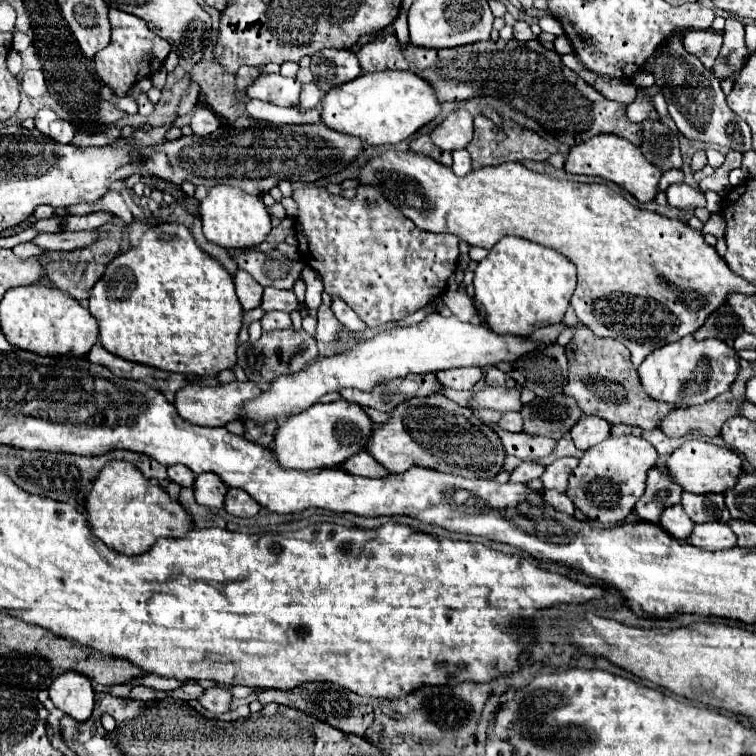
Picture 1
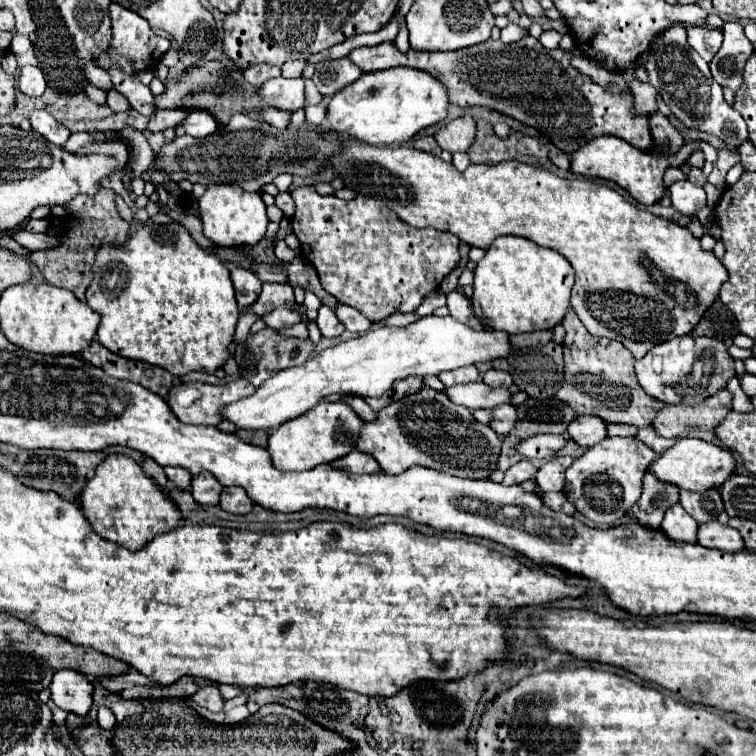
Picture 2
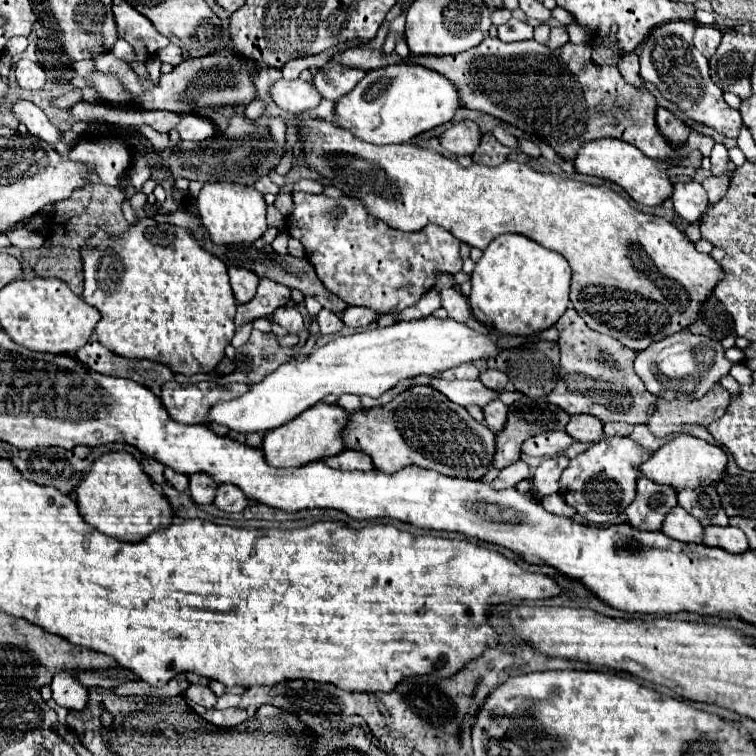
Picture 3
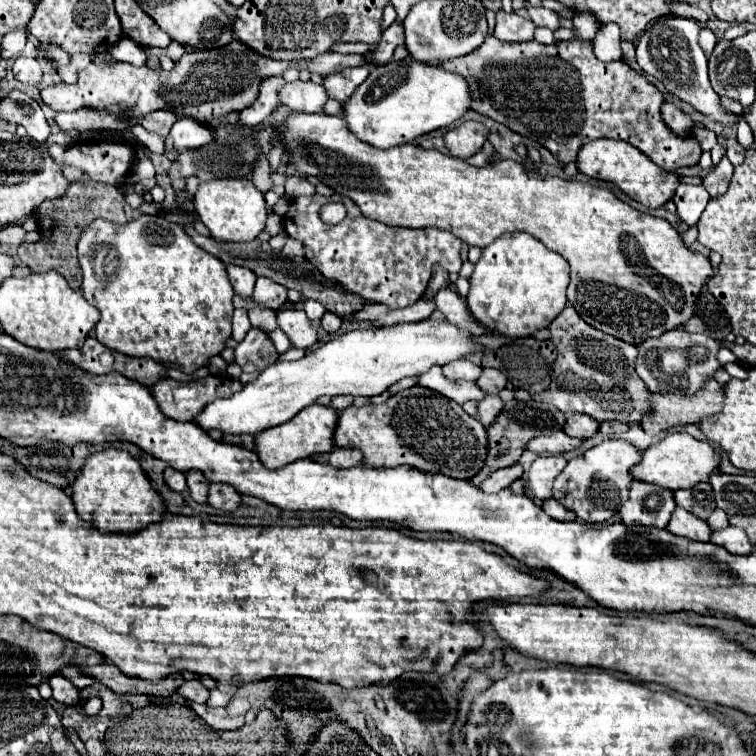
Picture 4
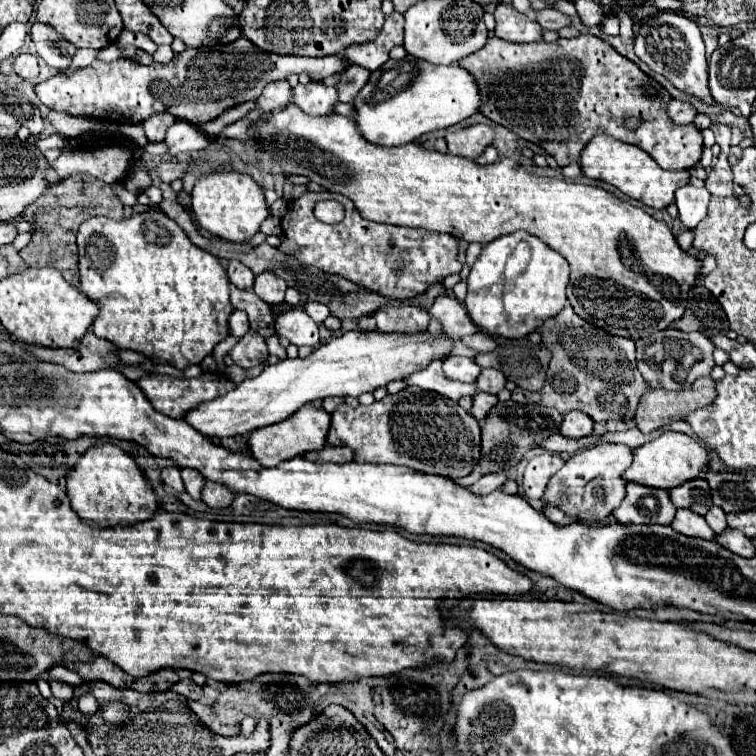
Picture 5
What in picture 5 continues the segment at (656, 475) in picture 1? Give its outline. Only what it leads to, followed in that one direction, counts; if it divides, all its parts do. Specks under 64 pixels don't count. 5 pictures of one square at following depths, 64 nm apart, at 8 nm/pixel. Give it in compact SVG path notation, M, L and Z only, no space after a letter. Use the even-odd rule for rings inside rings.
M628 482L628 494L622 504L612 512L620 524L670 524L676 512L668 490L658 490Z

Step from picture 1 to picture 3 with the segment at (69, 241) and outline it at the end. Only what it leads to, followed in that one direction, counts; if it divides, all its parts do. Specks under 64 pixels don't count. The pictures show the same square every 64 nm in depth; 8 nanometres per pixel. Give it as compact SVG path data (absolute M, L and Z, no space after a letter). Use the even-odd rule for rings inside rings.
M22 224L16 226L14 230L8 230L6 236L12 240L12 244L20 250L30 250L30 248L40 248L44 244L44 236L40 236L38 232L30 232L26 230Z

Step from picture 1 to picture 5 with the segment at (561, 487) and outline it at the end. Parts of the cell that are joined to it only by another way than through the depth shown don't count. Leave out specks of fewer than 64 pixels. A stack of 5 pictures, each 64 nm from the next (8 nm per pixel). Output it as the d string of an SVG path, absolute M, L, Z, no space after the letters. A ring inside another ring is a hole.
M540 454L534 456L528 466L526 472L522 476L522 486L524 486L524 496L532 498L532 500L540 500L544 494L544 488L548 486L548 480L564 466L564 460L558 454Z

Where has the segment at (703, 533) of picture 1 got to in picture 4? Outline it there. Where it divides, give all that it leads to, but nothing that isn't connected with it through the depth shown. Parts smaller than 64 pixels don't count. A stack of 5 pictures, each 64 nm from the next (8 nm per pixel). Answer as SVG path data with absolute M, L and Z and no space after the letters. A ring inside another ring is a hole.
M728 526L724 530L712 530L710 542L726 548L730 554L750 554L752 552L752 544L746 532L736 526Z

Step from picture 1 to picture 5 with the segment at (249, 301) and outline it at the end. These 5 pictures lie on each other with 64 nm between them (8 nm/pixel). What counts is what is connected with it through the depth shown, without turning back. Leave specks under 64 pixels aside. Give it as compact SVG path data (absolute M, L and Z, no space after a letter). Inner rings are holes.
M232 260L232 262L228 264L226 272L228 272L230 282L232 282L236 288L240 288L240 290L250 290L250 288L252 288L252 284L254 284L254 274L252 274L250 268L246 268L242 262Z

